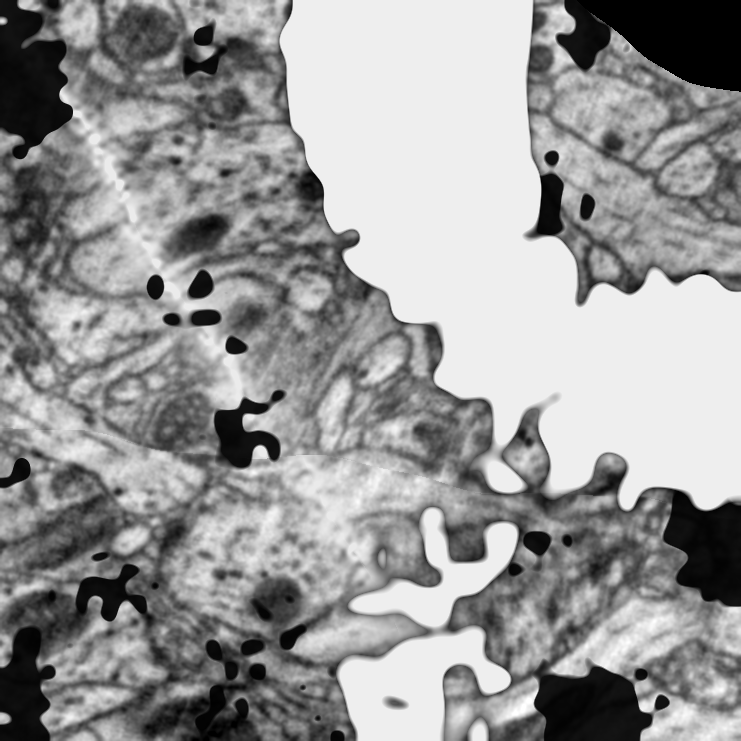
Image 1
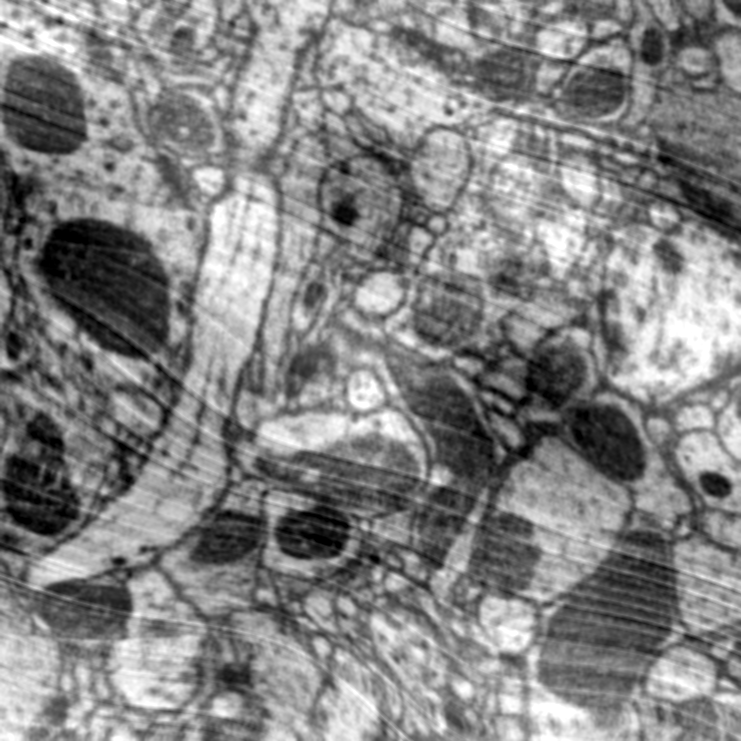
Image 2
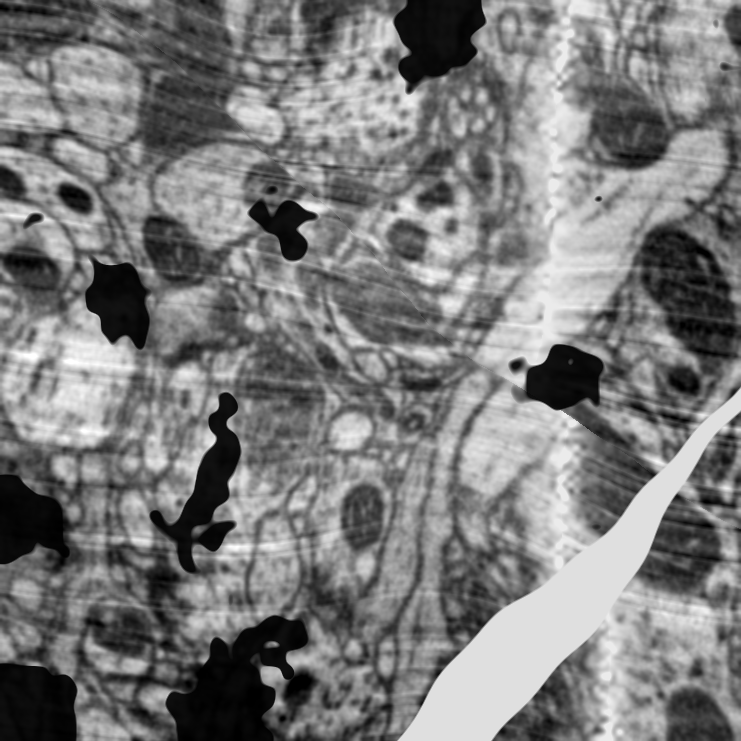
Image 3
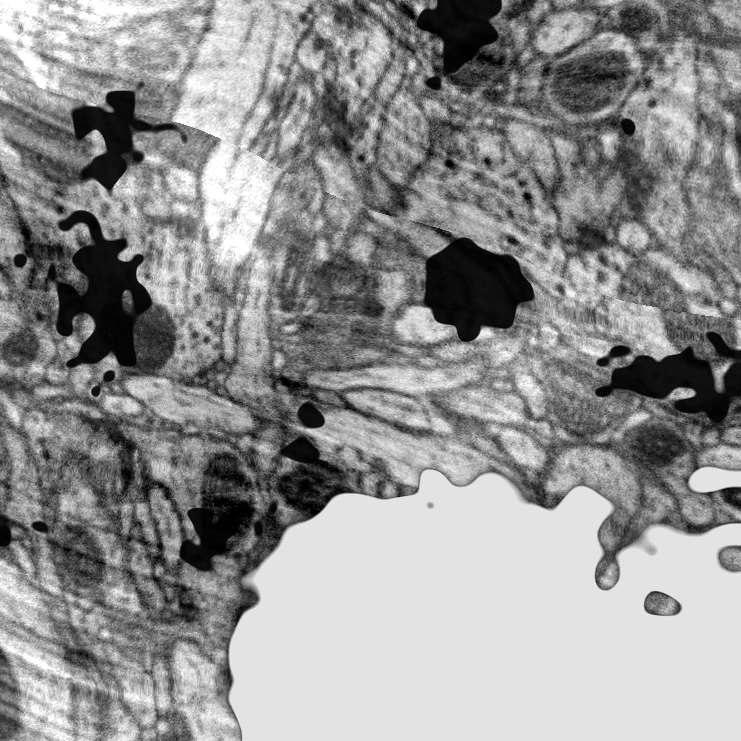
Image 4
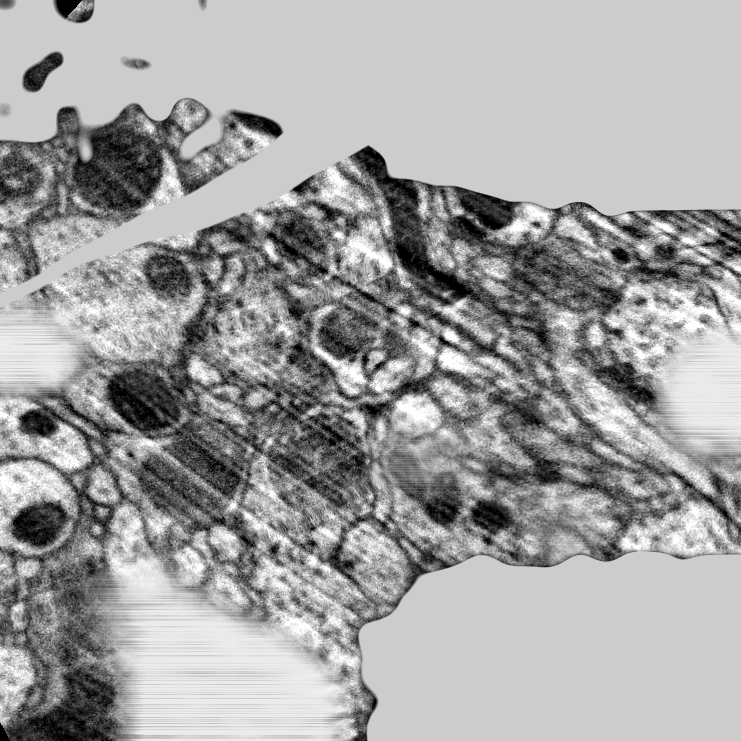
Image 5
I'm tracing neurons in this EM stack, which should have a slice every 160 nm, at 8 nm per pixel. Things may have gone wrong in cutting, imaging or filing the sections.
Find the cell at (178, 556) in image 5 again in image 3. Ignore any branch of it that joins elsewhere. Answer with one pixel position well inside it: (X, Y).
(155, 454)

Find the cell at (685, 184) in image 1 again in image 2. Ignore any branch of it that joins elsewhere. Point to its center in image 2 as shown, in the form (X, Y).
(685, 673)

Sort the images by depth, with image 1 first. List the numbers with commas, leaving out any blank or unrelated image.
1, 4, 2, 3, 5

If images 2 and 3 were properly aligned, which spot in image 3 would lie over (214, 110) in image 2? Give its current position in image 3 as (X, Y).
(530, 710)

